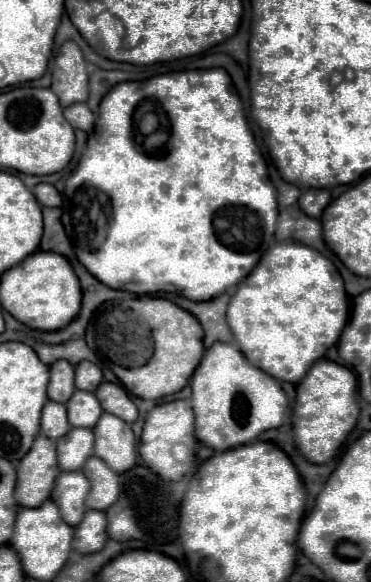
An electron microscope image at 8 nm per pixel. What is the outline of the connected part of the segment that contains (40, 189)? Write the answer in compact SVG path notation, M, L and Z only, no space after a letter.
M39 183L39 185L35 185L33 195L35 195L37 201L39 201L41 205L45 205L45 207L61 207L61 195L59 195L59 191L57 191L53 185L49 185L49 183Z

